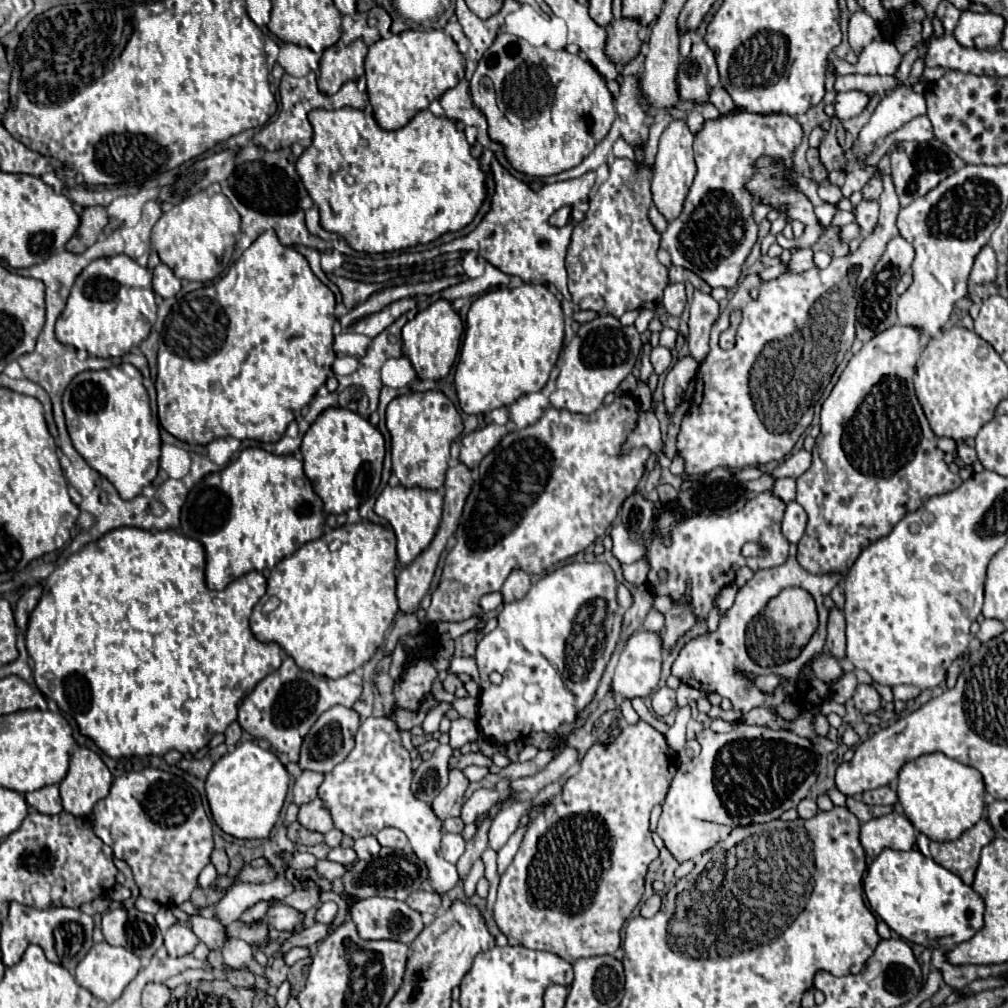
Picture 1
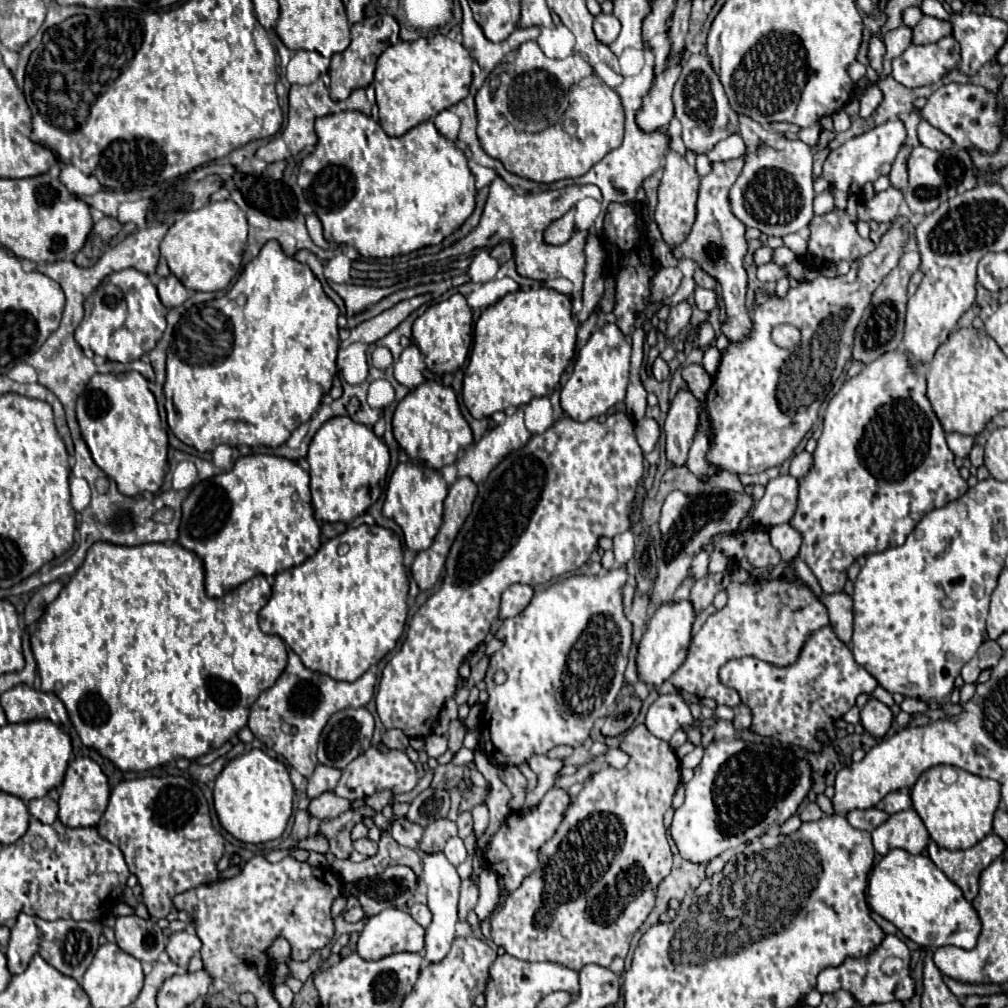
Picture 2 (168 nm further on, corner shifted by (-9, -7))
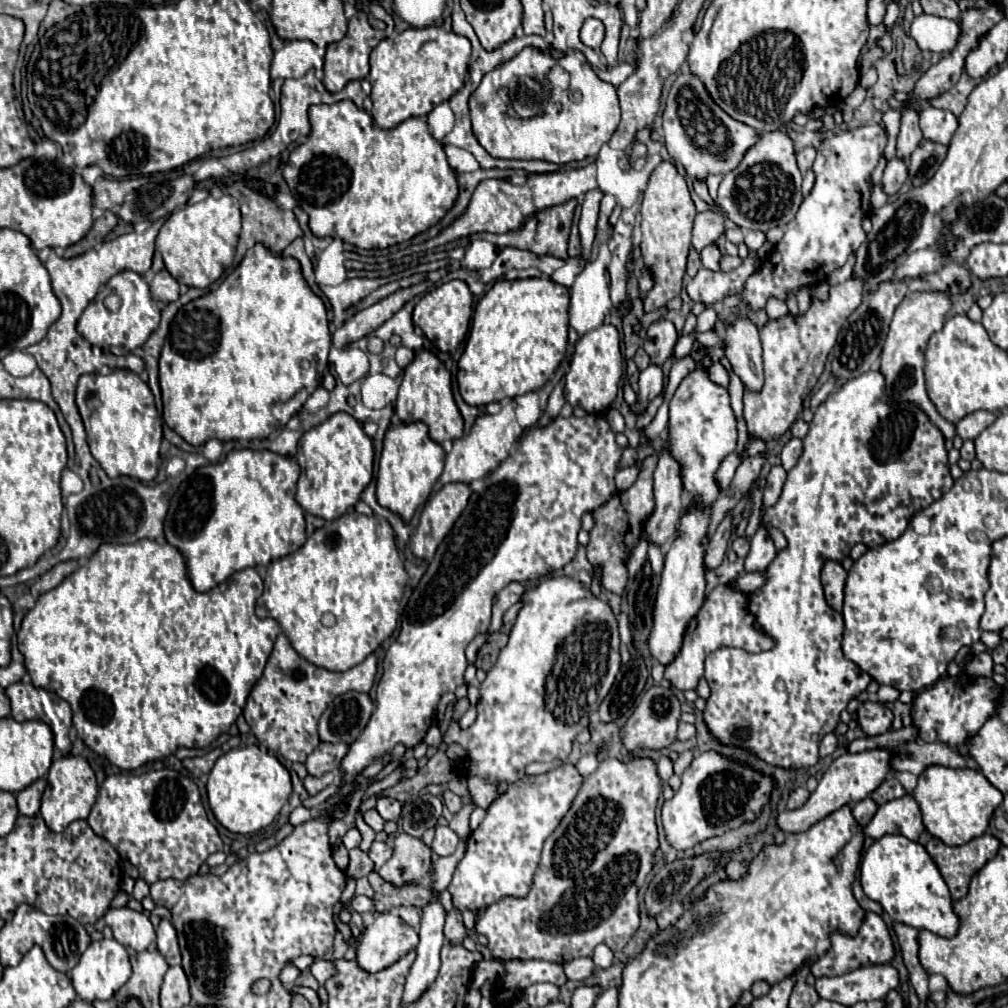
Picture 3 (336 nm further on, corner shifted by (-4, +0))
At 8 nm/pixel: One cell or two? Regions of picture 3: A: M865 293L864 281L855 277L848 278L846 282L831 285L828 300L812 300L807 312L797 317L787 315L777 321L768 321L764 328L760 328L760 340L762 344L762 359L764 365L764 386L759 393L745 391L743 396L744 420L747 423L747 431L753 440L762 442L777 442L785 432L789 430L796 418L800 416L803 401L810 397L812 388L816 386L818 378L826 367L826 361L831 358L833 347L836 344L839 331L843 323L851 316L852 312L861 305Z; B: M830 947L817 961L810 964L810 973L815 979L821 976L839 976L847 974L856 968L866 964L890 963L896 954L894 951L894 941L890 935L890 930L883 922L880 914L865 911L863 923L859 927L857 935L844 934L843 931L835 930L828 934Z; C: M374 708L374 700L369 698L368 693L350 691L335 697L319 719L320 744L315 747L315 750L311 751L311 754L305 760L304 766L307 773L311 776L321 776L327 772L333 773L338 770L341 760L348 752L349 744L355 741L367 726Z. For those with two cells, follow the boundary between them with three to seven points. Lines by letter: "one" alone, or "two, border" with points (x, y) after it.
A: one
B: one
C: two, border (320, 741), (344, 741), (348, 745)

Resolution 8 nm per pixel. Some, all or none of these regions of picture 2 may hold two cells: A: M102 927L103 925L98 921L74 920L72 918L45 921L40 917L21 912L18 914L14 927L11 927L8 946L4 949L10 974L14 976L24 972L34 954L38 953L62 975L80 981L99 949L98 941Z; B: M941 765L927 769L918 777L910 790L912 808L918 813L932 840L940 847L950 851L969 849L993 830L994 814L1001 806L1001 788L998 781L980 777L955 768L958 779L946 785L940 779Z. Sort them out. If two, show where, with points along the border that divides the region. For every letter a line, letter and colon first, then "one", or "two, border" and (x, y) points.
A: one
B: one

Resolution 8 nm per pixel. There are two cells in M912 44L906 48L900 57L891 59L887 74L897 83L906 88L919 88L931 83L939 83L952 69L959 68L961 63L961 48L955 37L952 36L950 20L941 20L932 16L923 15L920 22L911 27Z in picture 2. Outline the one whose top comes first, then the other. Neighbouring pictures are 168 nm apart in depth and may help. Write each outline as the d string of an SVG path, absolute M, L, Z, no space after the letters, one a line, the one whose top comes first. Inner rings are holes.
M923 15L920 22L911 27L912 44L930 45L936 43L942 37L952 34L952 25L950 20L941 20L932 16Z
M951 34L930 45L909 45L900 57L891 59L892 71L887 74L906 88L919 88L938 84L960 63L961 48Z

